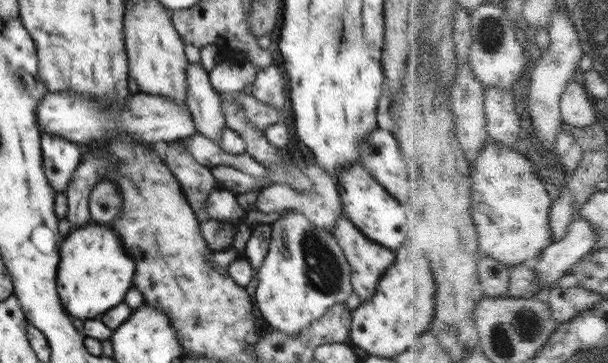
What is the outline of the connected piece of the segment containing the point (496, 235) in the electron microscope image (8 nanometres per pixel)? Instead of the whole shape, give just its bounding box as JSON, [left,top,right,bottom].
[473,138,556,267]

